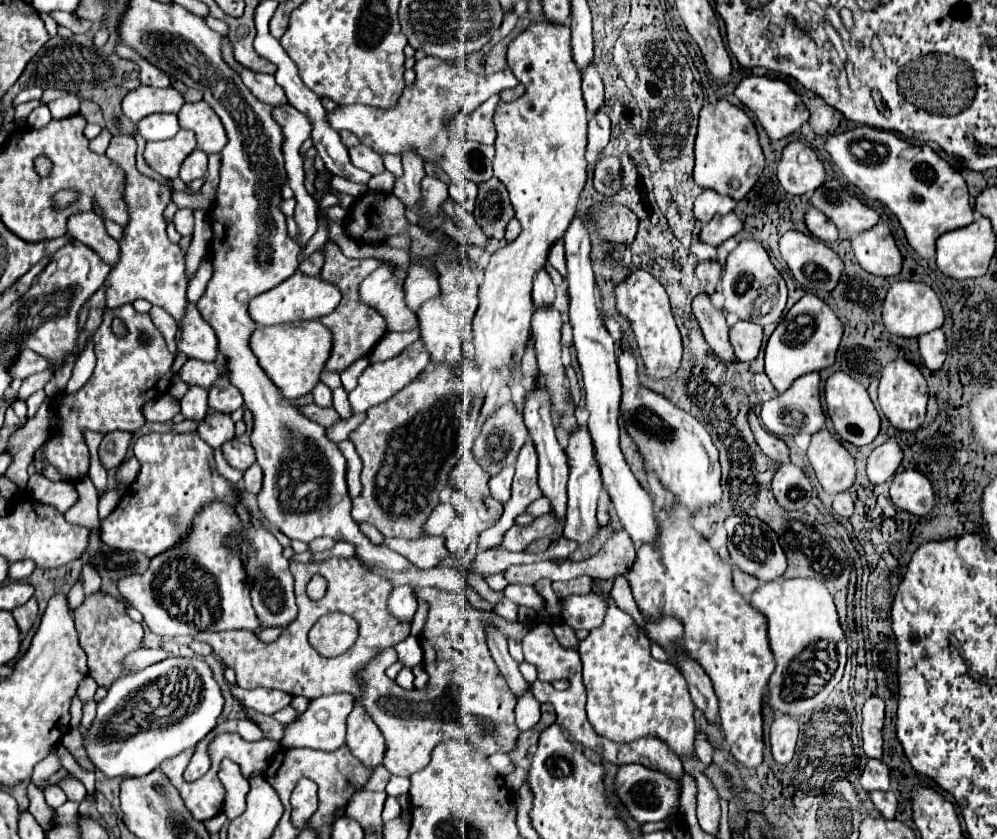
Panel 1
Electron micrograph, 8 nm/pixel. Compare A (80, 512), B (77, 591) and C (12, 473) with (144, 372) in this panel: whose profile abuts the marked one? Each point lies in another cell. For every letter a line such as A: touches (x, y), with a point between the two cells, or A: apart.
A: touches (81, 479)
B: apart
C: touches (50, 406)

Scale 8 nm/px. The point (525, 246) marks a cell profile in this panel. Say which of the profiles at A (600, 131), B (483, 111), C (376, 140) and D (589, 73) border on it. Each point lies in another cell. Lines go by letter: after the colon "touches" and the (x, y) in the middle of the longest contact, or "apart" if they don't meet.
A: touches (587, 132)
B: touches (494, 122)
C: touches (514, 74)
D: touches (582, 94)

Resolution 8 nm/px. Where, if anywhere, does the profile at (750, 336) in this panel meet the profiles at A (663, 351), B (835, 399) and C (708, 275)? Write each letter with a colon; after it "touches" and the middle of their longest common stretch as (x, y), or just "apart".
A: apart
B: apart
C: apart

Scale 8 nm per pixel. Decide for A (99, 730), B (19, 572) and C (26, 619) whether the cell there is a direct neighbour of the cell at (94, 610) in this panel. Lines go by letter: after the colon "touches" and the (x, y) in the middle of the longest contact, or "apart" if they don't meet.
A: touches (117, 678)
B: apart
C: apart

